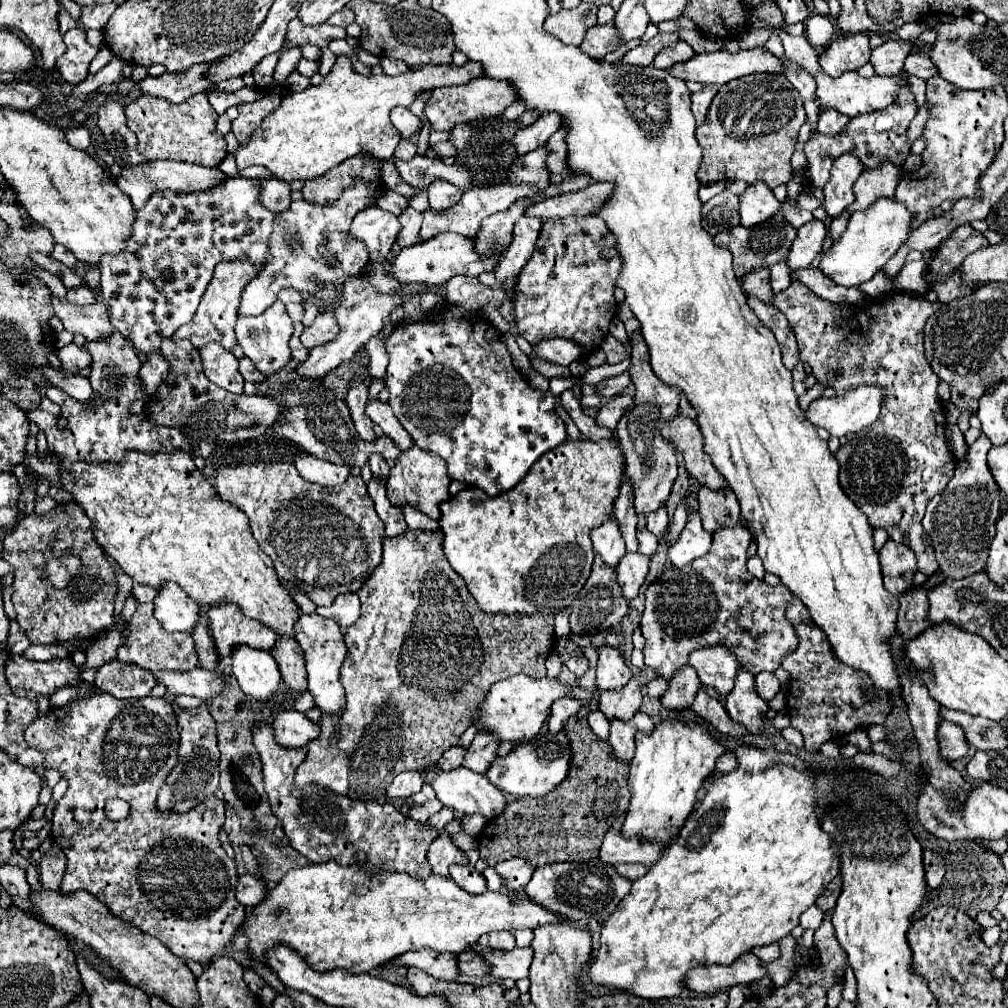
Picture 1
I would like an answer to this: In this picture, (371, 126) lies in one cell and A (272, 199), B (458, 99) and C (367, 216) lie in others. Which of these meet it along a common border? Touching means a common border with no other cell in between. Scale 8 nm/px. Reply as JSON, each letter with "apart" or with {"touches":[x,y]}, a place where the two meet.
{"A":{"touches":[281,179]},"B":{"touches":[457,84]},"C":"apart"}

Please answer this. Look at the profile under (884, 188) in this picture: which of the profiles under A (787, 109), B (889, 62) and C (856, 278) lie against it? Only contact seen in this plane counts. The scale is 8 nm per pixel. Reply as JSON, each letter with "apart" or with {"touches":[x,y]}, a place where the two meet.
{"A":"apart","B":"apart","C":{"touches":[872,203]}}

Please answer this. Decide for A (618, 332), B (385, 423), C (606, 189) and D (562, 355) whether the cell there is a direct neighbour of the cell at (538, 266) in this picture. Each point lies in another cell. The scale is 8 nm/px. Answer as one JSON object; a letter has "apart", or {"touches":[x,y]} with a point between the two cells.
{"A":{"touches":[610,325]},"B":"apart","C":{"touches":[570,215]},"D":{"touches":[565,339]}}

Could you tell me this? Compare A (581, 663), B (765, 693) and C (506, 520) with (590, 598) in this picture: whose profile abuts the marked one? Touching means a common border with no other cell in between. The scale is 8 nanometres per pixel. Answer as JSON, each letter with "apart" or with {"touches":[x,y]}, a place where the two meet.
{"A":"apart","B":"apart","C":{"touches":[585,581]}}

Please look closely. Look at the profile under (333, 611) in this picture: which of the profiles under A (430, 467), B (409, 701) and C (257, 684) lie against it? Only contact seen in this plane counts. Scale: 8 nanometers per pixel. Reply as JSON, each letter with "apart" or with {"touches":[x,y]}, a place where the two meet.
{"A":"apart","B":{"touches":[360,612]},"C":"apart"}

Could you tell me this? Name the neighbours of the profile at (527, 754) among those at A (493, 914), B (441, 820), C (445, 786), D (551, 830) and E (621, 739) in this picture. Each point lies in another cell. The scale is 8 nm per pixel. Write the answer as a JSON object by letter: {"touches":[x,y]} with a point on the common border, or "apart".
{"A":"apart","B":"apart","C":{"touches":[495,786]},"D":{"touches":[561,782]},"E":"apart"}

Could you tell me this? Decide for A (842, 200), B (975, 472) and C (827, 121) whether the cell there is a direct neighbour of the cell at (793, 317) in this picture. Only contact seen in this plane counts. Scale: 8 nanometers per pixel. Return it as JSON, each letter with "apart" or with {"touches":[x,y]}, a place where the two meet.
{"A":"apart","B":{"touches":[924,515]},"C":"apart"}

